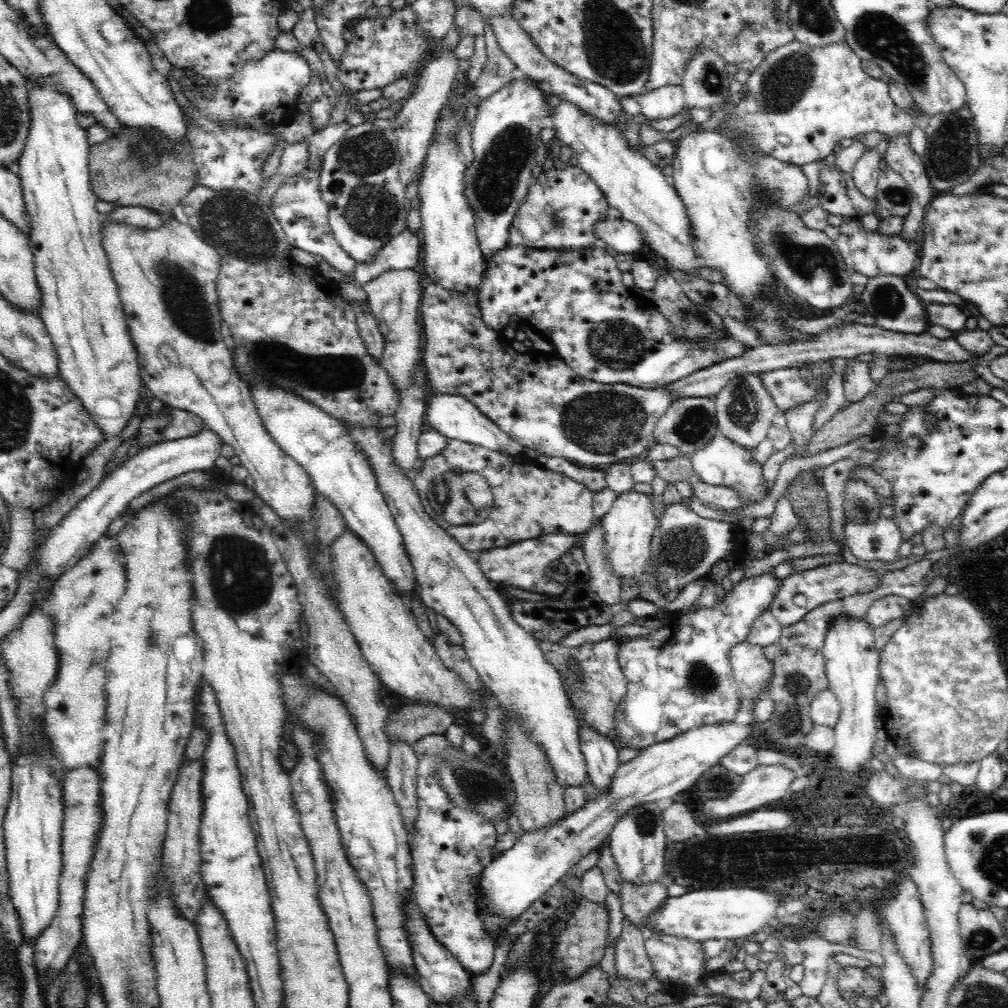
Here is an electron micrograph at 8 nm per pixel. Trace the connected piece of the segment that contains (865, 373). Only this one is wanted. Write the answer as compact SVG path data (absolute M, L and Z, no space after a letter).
M856 359L848 360L843 378L846 404L860 402L875 388L875 382L870 378L868 365Z

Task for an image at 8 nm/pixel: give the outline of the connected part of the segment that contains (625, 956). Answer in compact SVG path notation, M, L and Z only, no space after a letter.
M625 916L621 919L621 932L615 942L615 968L621 976L629 978L633 984L654 979L652 963L644 950L647 934L643 934Z

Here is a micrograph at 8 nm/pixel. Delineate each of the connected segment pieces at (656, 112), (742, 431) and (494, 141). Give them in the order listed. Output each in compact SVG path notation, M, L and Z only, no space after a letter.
M666 85L638 95L642 114L654 120L666 120L680 114L686 107L686 94L682 85Z
M756 373L736 376L734 380L720 389L720 392L714 396L714 401L717 432L739 447L748 450L753 450L759 442L766 438L774 416L780 412Z
M522 78L505 83L478 104L476 119L471 126L474 160L466 166L462 183L485 259L509 244L510 224L528 191L536 185L532 167L537 164L535 156L542 121L549 116L543 94L545 92L536 81Z

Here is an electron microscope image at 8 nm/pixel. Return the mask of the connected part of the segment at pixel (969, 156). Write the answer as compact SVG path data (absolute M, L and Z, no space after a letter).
M965 98L965 103L959 110L939 112L930 117L925 129L928 142L926 152L920 158L935 194L944 194L952 186L966 182L982 164L980 135L974 127L972 112L968 109L968 98Z

